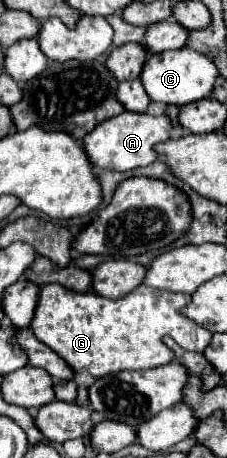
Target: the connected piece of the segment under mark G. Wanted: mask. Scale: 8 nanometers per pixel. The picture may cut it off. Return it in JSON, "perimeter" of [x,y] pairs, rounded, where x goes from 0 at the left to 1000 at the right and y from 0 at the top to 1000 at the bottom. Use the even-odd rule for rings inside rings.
{"perimeter":[[[216,620],[216,624],[181,624],[172,633],[172,659],[154,672],[154,690],[137,699],[137,721],[172,747],[216,755],[233,769],[251,769],[330,812],[383,803],[410,825],[454,825],[471,817],[507,817],[533,808],[692,803],[762,786],[762,769],[709,747],[718,734],[753,734],[806,764],[841,764],[841,769],[894,769],[903,755],[921,755],[930,725],[868,712],[859,703],[833,703],[833,694],[789,686],[789,672],[824,668],[833,651],[841,651],[833,642],[762,642],[621,620],[559,646],[480,655],[410,638],[348,642],[348,638],[304,638],[278,624]]]}

